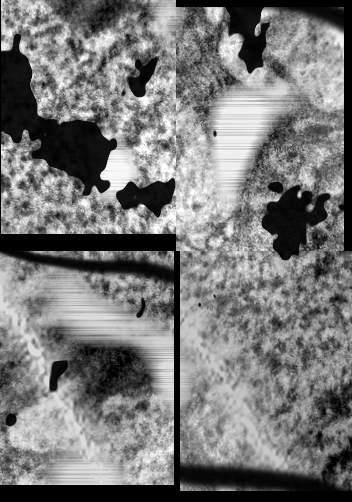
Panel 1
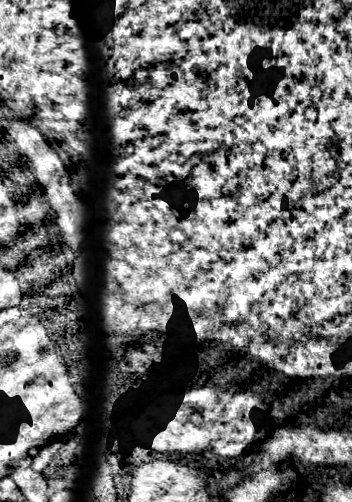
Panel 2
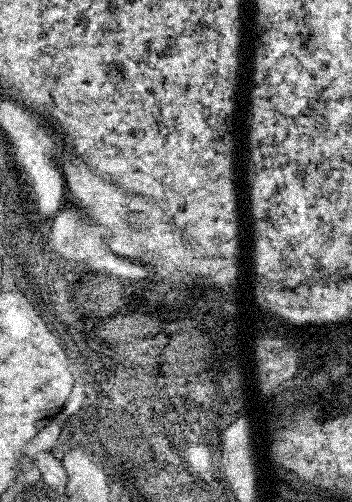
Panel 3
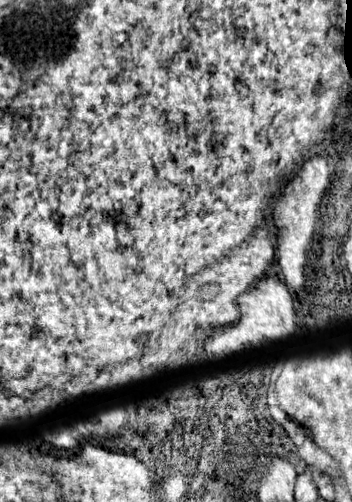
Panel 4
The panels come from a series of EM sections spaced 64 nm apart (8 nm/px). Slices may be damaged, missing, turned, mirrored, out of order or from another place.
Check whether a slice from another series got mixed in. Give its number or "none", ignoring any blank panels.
none

